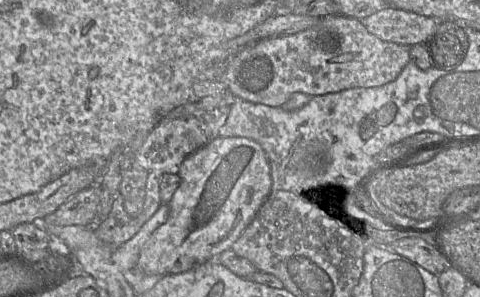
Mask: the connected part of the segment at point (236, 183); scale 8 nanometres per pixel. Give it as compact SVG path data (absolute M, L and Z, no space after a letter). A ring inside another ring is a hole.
M220 137L188 155L181 163L180 184L168 203L169 215L143 244L138 268L148 275L177 274L188 271L231 248L250 224L271 193L272 179L267 156L256 141L245 137Z

